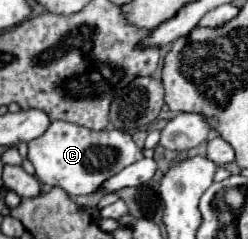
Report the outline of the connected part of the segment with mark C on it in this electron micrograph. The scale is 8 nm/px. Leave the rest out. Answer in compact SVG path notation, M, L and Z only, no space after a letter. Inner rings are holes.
M62 120L52 122L40 138L28 142L28 160L36 168L36 178L48 186L60 186L68 194L92 194L106 178L140 158L142 150L122 130L96 132Z

